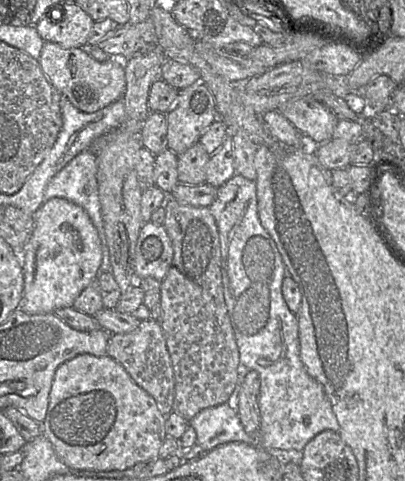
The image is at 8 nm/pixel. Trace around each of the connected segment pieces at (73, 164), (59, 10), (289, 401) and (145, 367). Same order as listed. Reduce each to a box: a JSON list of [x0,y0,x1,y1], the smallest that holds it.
[[44,150,112,272],[35,2,95,48],[189,174,340,455],[107,320,175,416]]

